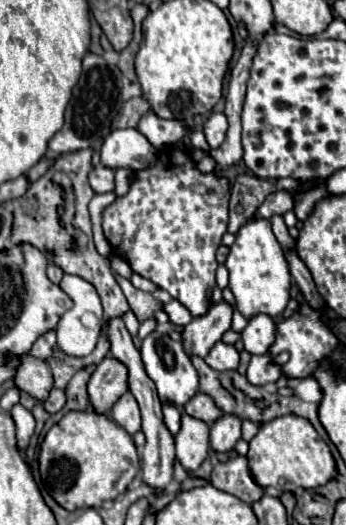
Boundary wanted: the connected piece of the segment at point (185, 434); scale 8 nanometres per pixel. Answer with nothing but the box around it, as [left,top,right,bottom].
[175,415,209,471]

